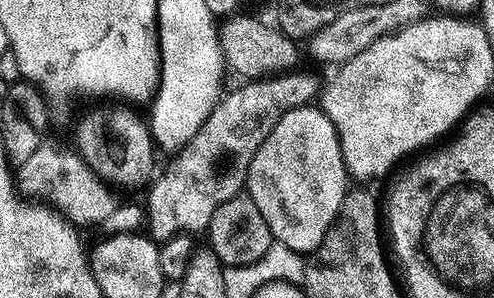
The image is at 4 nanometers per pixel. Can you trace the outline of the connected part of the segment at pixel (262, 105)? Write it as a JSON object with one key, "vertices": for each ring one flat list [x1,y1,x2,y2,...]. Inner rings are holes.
{"vertices":[[299,69,276,73,262,80,244,81,241,84,244,86,231,91,228,89,220,97,213,112,209,112,209,120,201,124,201,132,197,132,197,136,193,136,193,140,189,140,189,144,185,144,182,150,168,161,172,162,164,168,163,175,161,170,146,191,148,194,147,202,145,201,145,230,156,243,165,243,178,234,202,235,206,231,209,220,213,220,213,212,217,212,217,208,221,208,225,200,233,200,238,194,244,193,249,164,253,164,253,156,257,148,265,140,265,136,273,132,277,120,281,120,281,116,285,116,285,112,293,108,314,103,320,93,321,82,318,82,309,71]]}

